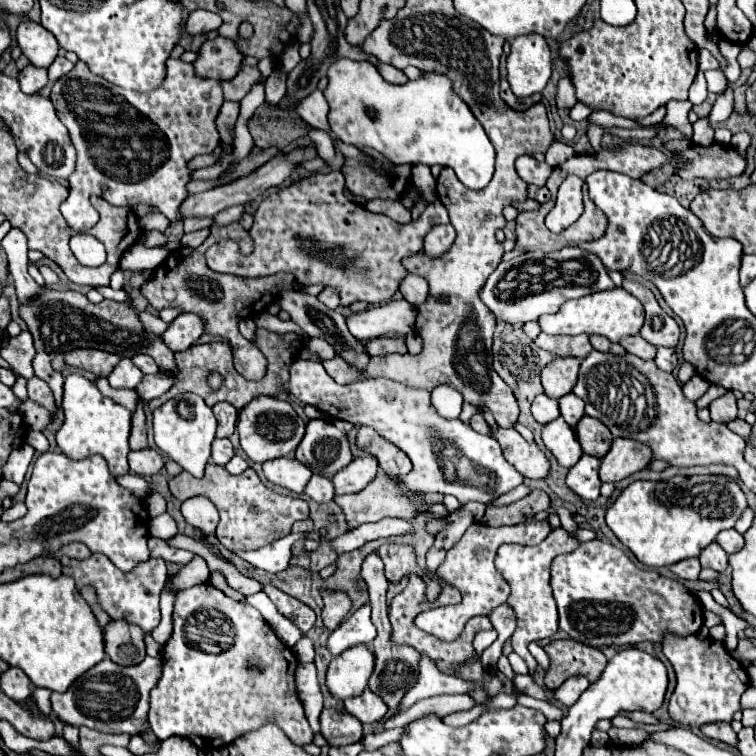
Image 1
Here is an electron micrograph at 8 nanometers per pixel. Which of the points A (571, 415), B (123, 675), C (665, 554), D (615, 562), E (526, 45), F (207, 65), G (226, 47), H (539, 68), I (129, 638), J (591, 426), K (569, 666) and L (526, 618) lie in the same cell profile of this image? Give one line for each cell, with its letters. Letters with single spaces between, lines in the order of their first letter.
A
B
C
D
E H
F G
I
J
K
L

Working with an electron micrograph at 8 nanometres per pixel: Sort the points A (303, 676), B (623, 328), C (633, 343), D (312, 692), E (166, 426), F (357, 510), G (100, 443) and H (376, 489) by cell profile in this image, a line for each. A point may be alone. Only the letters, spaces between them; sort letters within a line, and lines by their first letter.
A D
B
C
E
F H
G

